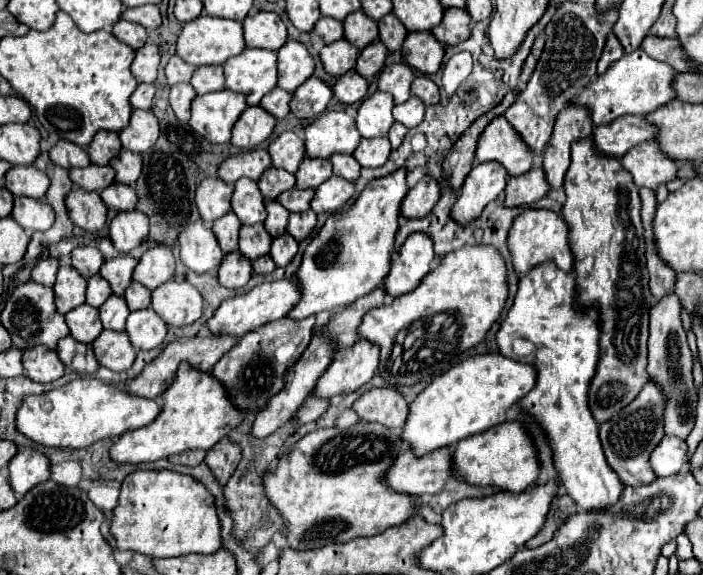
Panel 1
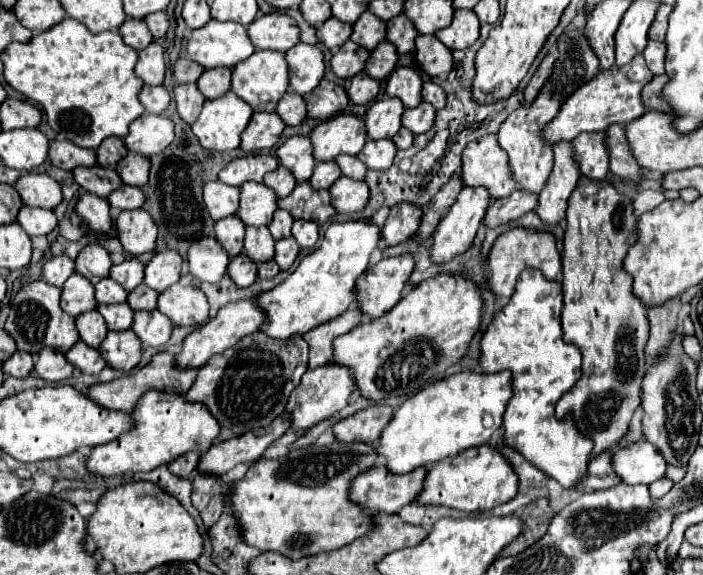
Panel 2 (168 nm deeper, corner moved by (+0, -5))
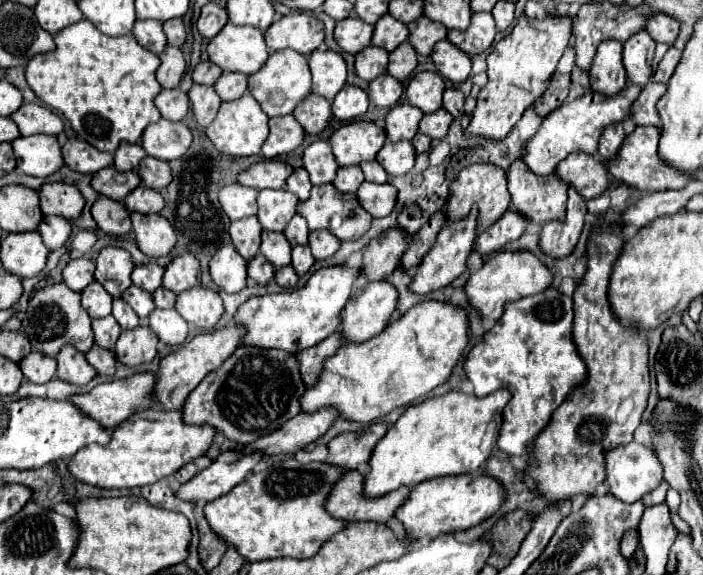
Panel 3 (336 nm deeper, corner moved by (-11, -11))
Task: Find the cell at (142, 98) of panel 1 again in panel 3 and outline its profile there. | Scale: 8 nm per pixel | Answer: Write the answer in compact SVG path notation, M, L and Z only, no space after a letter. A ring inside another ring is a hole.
M162 89L156 97L156 107L168 121L182 121L190 109L190 99L182 89Z

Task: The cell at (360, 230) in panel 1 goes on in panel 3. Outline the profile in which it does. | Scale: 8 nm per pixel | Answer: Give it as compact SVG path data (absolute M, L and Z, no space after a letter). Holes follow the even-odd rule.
M344 265L318 269L306 283L306 287L272 295L250 297L244 305L238 307L234 315L234 325L244 327L244 337L240 345L262 347L262 349L282 349L290 353L298 353L308 349L322 339L330 337L340 325L340 311L350 299L352 283L358 279L360 271Z

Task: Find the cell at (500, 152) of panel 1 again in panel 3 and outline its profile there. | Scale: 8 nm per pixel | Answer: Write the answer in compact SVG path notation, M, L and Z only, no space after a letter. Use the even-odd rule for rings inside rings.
M476 163L472 167L466 167L460 171L460 175L450 185L450 195L444 207L444 215L448 221L462 221L472 211L472 205L478 209L478 227L486 229L492 223L496 223L504 211L510 207L510 191L506 187L506 173L498 167Z

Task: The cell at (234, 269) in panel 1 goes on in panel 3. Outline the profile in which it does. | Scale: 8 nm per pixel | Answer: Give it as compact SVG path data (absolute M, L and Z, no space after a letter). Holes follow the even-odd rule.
M258 253L252 261L248 261L248 277L258 285L266 285L274 277L274 265Z

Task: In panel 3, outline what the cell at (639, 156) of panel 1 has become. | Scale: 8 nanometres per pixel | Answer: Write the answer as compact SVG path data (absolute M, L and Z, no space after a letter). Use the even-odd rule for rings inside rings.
M612 123L612 125L604 127L602 135L600 135L600 143L598 143L598 155L606 161L614 159L624 137L626 137L626 133L622 129L622 123Z

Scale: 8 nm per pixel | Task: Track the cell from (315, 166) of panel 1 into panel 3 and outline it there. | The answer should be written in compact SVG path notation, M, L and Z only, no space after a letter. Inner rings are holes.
M352 165L352 167L340 167L338 169L334 185L342 193L356 193L358 187L362 185L362 181L364 181L362 169L358 165Z

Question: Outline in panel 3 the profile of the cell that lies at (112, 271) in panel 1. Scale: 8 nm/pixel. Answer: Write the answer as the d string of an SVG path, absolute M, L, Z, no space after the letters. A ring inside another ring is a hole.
M148 263L148 265L134 267L132 281L134 281L134 285L152 293L162 285L162 275L164 275L164 267L156 265L156 263Z

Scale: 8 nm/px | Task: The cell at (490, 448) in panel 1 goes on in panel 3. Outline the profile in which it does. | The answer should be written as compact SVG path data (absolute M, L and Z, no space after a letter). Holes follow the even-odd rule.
M482 471L476 475L456 475L456 479L428 479L420 487L412 487L408 499L398 507L394 517L404 525L406 539L418 541L422 537L438 537L444 533L456 533L474 527L498 511L500 501L504 501L504 491L496 479L488 479Z

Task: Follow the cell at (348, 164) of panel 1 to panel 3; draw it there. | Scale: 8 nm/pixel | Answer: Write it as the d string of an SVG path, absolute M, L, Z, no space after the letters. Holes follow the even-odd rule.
M364 161L360 163L366 181L374 181L374 183L386 183L388 181L388 173L384 171L384 167L378 161Z

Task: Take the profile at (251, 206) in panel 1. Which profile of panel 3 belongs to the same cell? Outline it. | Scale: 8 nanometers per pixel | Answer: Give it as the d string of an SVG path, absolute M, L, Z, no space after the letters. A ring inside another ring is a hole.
M262 189L258 195L258 221L266 231L284 231L296 213L298 197L286 189Z

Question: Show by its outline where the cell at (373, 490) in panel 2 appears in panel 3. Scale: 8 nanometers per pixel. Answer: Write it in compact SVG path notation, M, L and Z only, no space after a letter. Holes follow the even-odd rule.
M346 471L334 483L324 507L326 511L340 521L358 523L358 521L376 521L386 523L396 513L396 507L404 503L408 495L408 487L400 487L400 491L392 491L380 499L364 499L362 497L362 481L364 475L360 471Z

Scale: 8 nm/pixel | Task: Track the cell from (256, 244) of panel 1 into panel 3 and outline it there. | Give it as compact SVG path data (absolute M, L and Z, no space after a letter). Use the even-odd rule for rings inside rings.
M264 231L264 233L262 233L260 253L262 253L276 269L290 265L290 251L292 251L292 245L290 245L288 239L284 237L284 233L274 233L274 231Z

